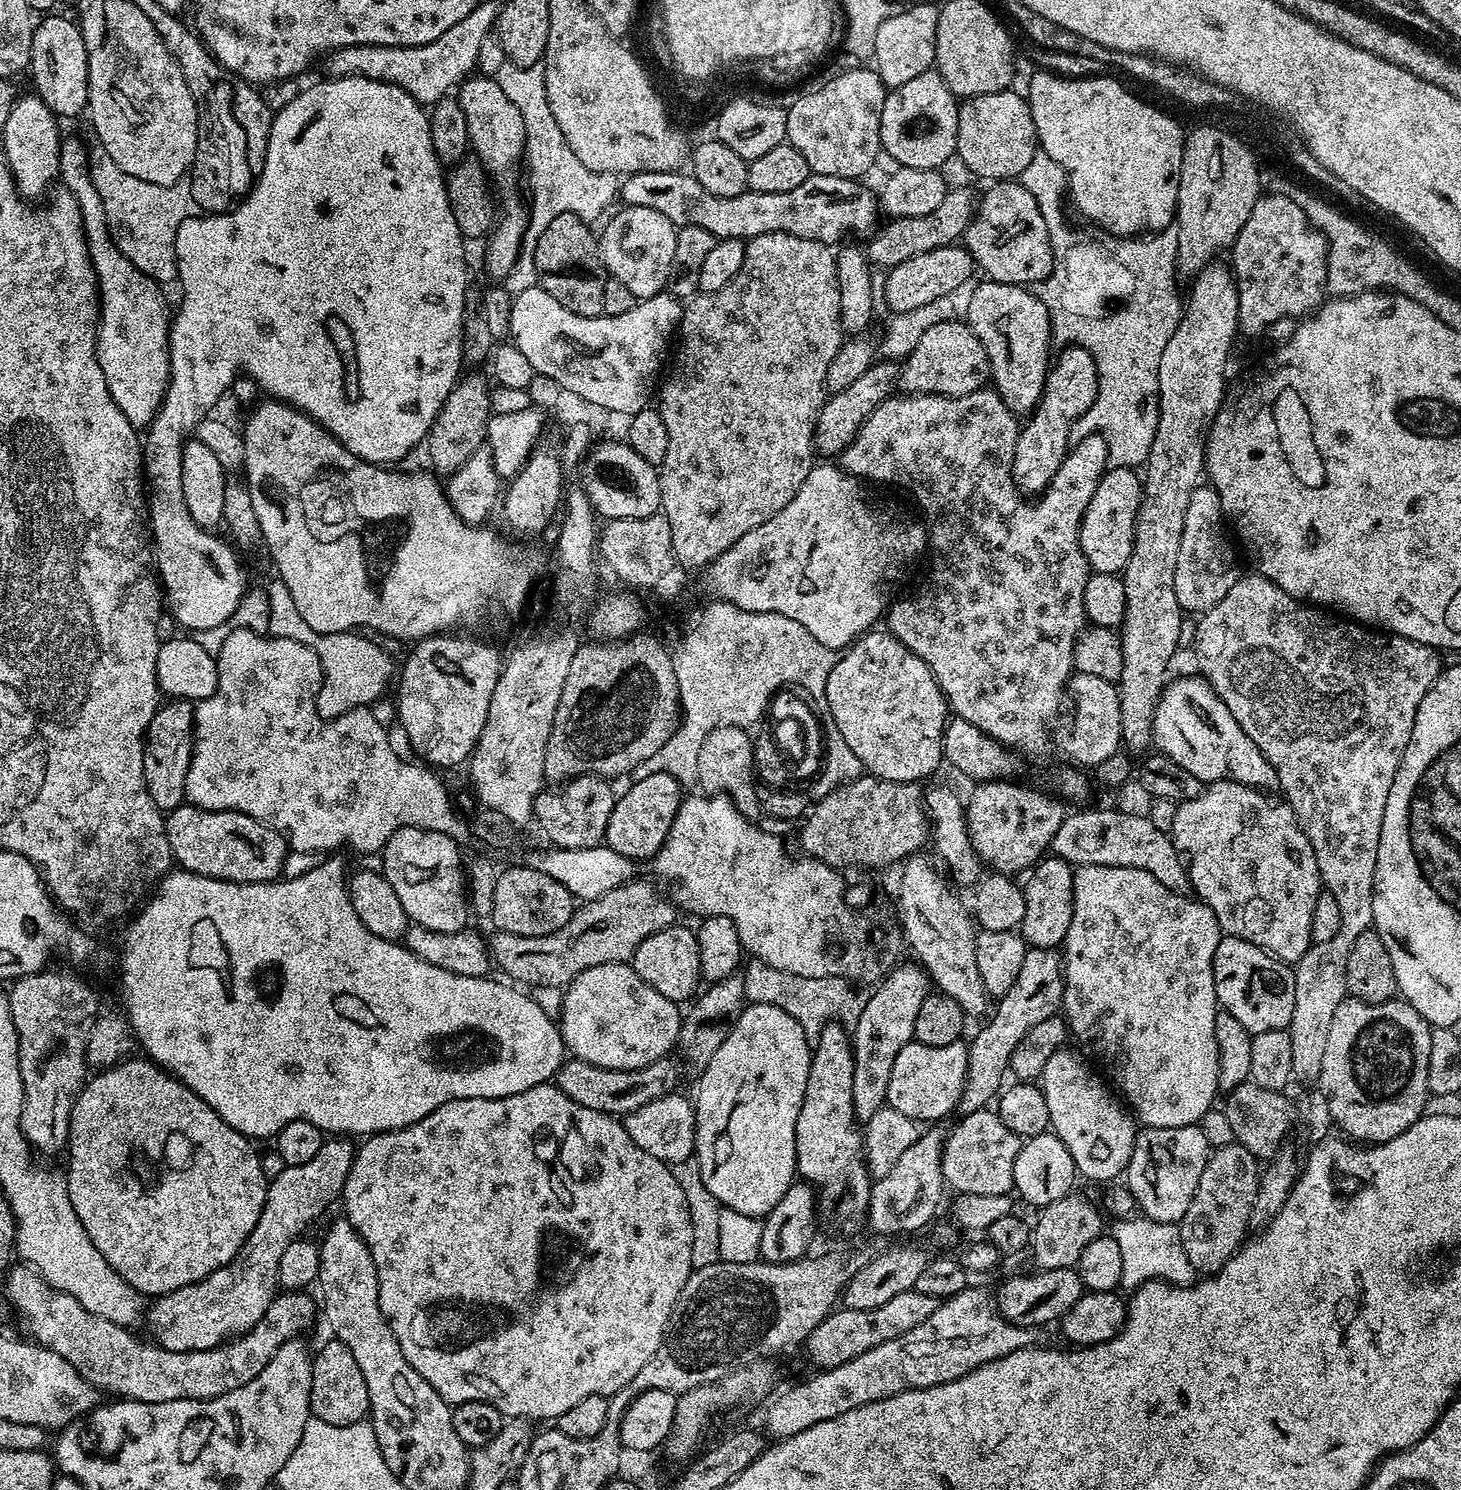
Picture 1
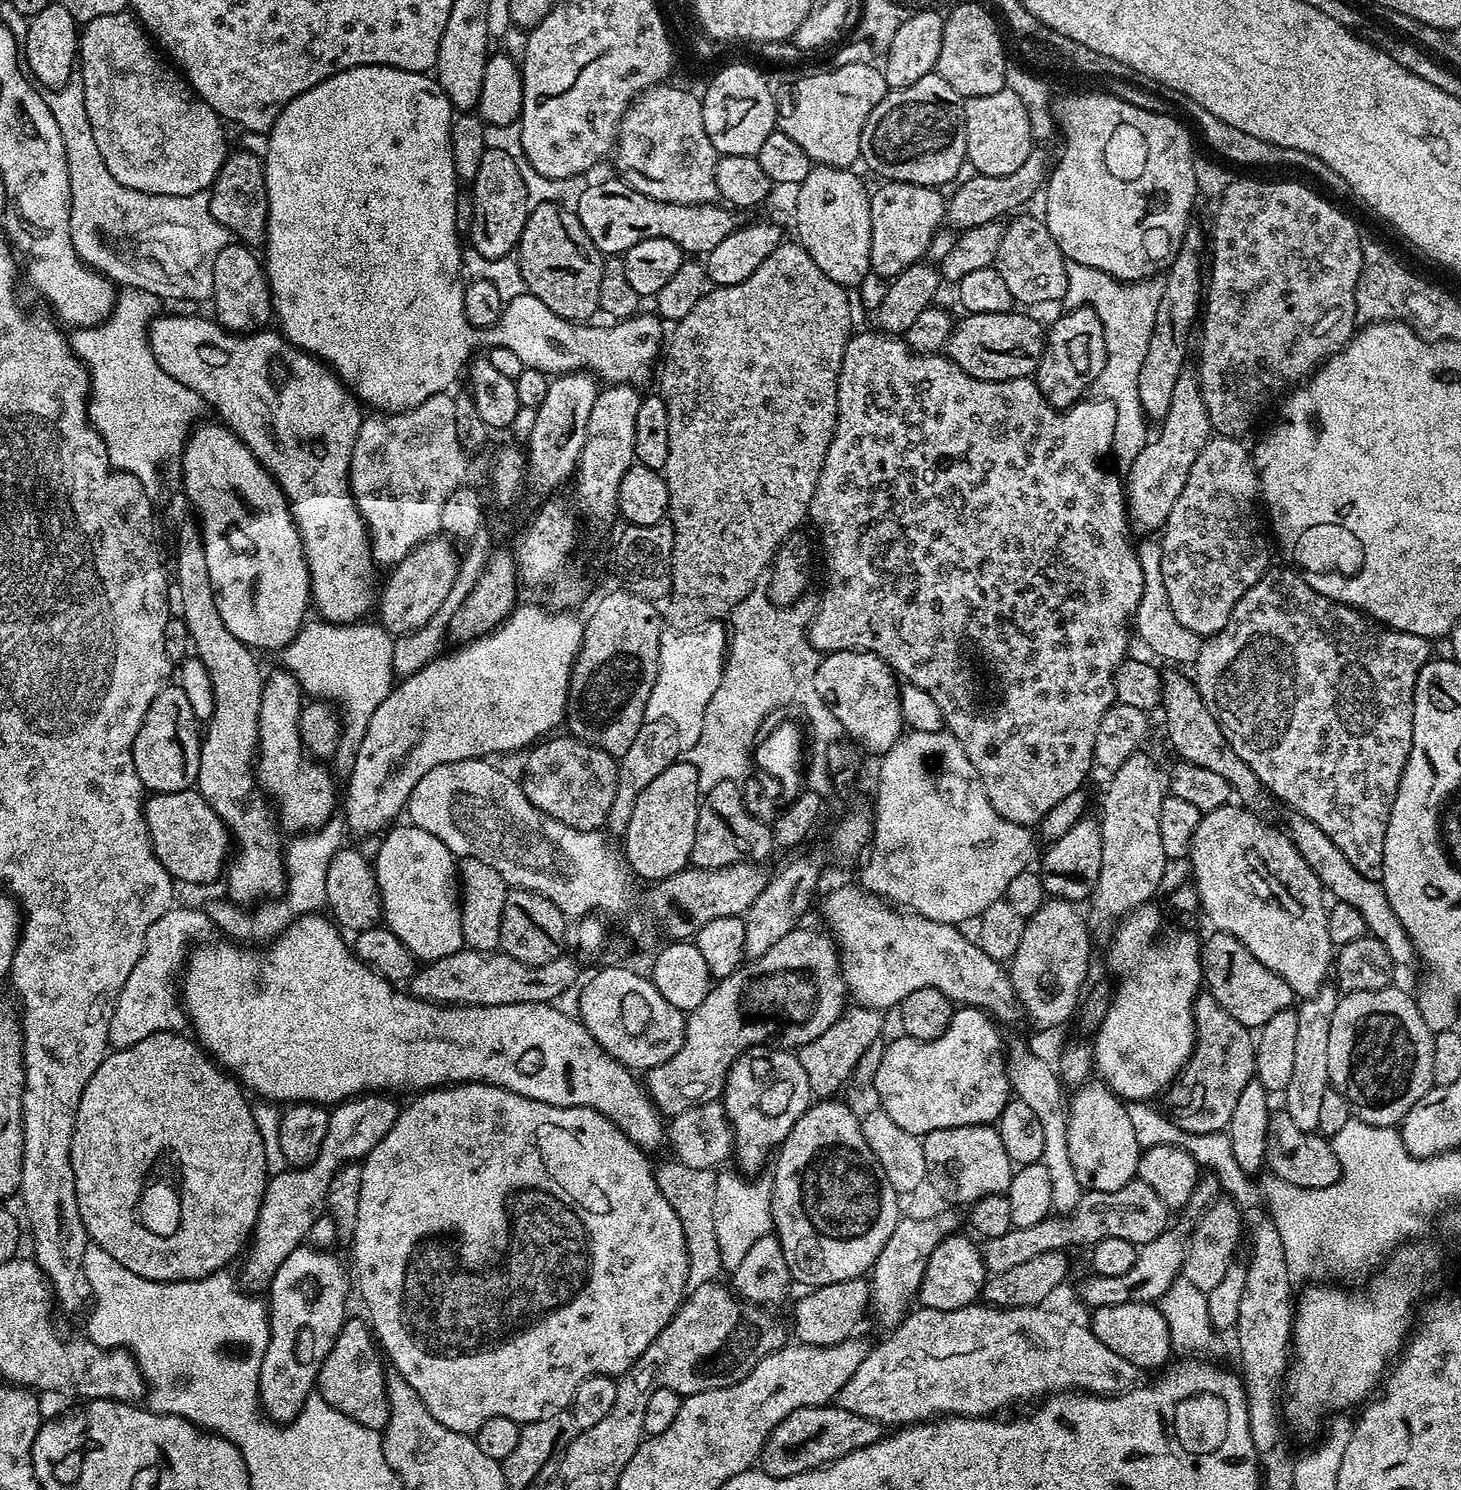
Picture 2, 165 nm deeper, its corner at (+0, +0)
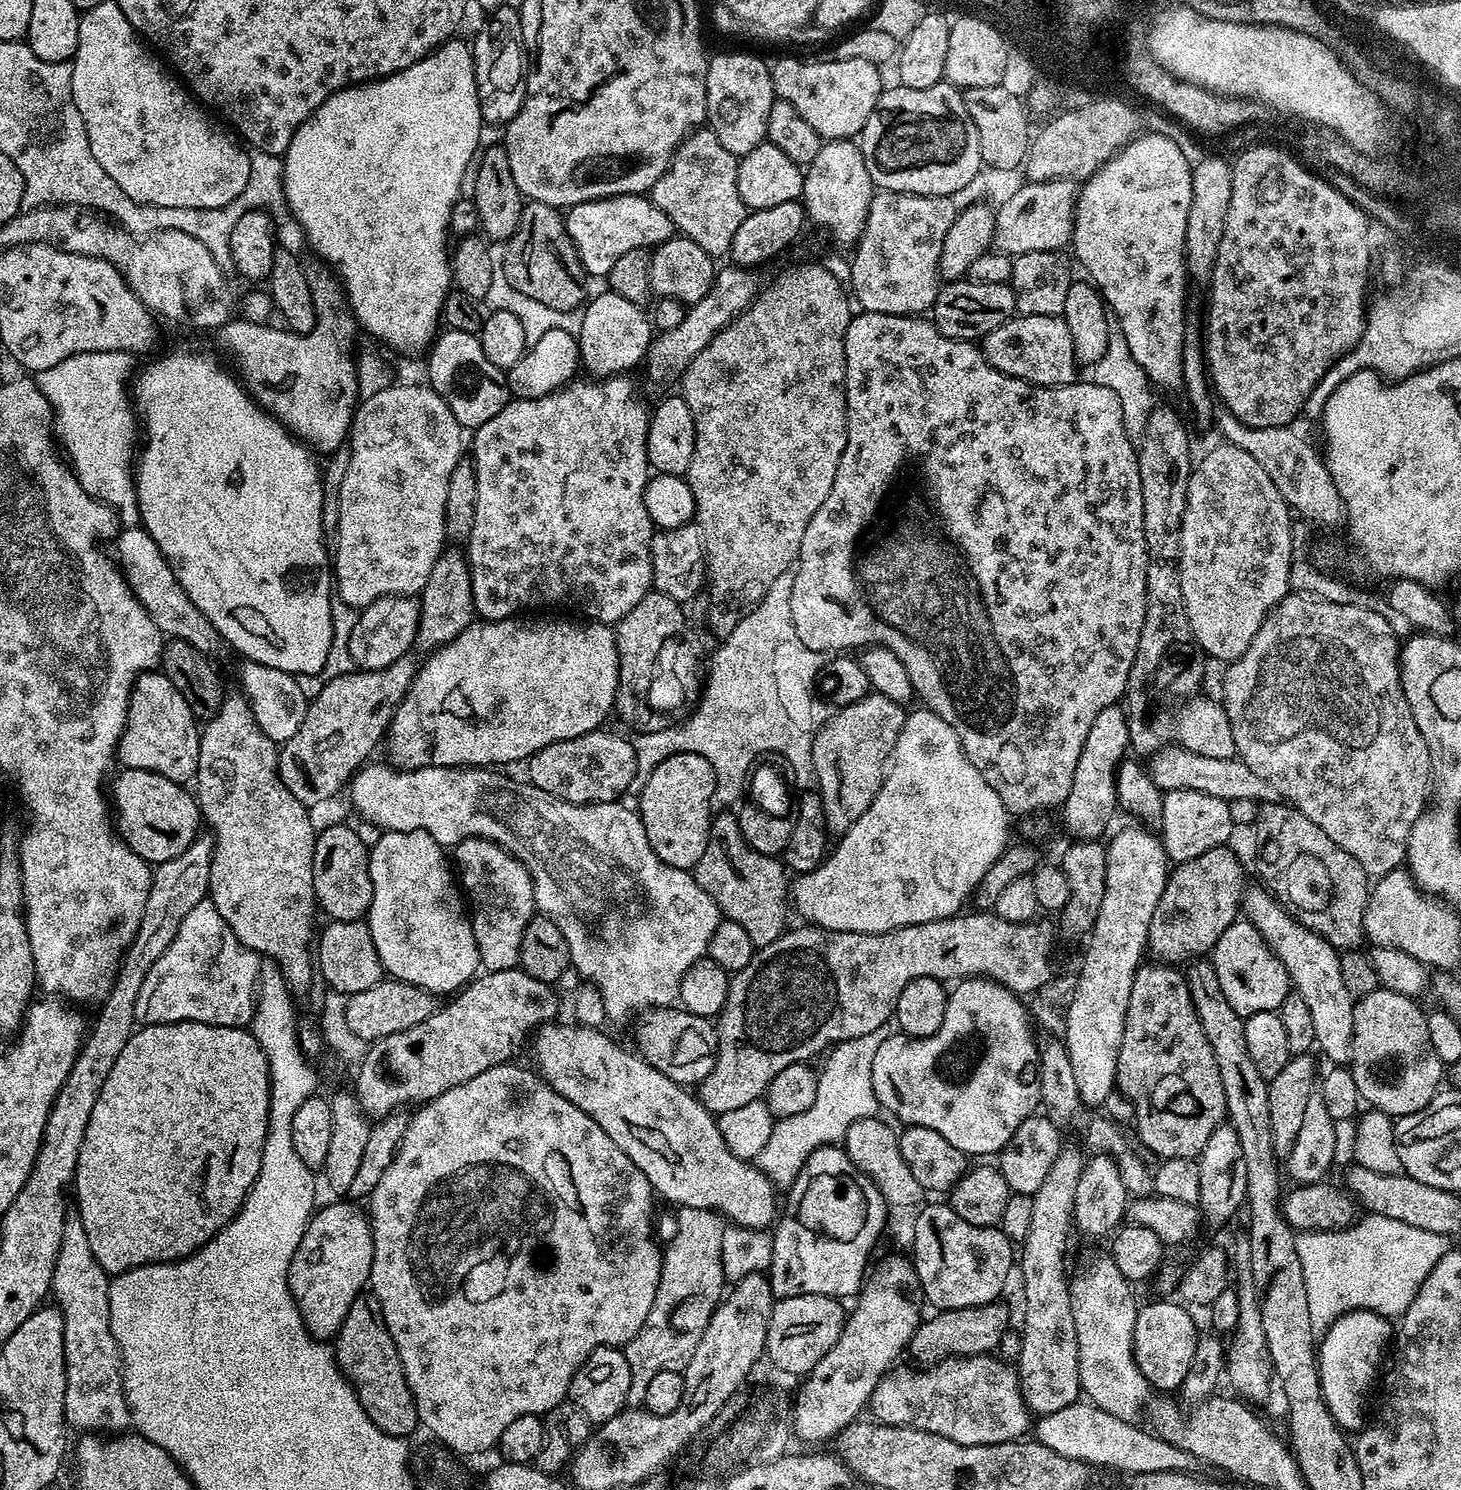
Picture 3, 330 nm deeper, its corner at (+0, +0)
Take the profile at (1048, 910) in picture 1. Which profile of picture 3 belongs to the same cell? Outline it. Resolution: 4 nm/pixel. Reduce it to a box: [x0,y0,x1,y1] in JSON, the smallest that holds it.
[1062,704,1130,840]

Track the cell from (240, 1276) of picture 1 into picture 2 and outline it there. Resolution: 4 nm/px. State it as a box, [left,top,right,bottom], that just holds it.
[238,1094,401,1294]

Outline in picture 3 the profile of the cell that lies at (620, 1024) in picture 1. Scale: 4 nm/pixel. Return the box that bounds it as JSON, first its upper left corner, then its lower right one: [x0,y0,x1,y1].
[635,1006,716,1086]

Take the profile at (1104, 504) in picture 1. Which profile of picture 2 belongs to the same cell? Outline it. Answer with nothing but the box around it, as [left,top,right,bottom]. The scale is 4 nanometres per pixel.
[1126,370,1214,532]

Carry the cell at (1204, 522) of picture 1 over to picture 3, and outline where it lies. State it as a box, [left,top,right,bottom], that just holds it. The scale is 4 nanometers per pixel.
[1180,442,1294,662]

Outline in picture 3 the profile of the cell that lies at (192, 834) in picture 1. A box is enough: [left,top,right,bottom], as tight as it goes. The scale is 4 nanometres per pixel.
[110,767,202,866]

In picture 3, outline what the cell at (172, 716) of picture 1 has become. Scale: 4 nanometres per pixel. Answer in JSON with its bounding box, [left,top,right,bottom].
[119,671,200,782]

